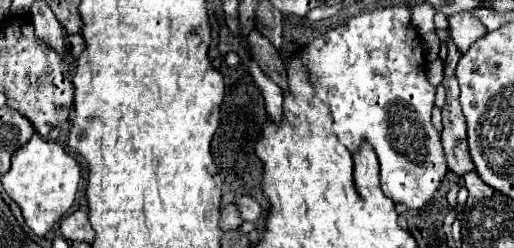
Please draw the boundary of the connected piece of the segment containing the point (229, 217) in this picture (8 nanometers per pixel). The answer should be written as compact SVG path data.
M229 204L221 210L221 232L229 232L233 228L237 228L243 220L239 218L239 212L235 208L235 204Z

